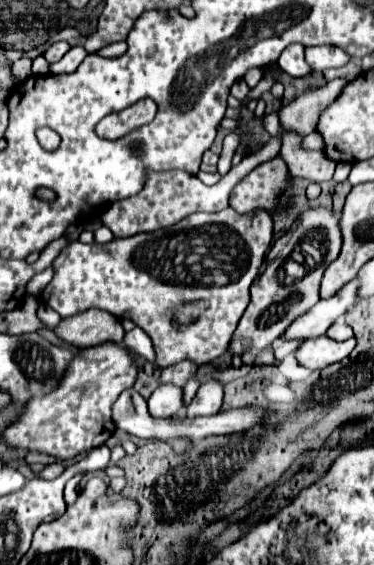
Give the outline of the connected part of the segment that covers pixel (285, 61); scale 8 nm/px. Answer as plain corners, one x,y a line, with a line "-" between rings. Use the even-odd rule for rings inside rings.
292,43
290,47
286,47
278,59
278,65
292,77
304,77
310,73
310,67
306,67
304,61
304,47
300,43

